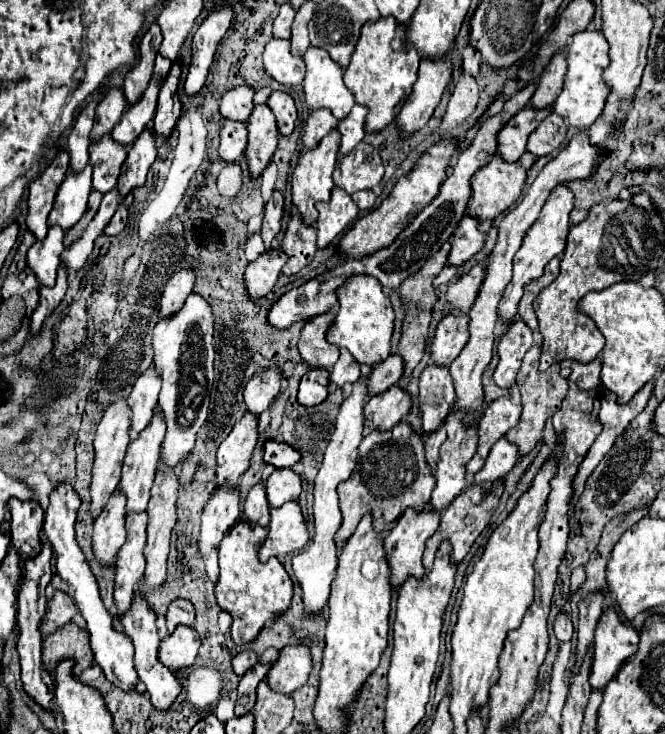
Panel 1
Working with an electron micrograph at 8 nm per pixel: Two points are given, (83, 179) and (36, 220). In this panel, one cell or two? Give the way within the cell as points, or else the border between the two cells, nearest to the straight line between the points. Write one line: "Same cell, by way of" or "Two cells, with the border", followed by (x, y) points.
Two cells, with the border (48, 227), (48, 217), (53, 209), (55, 196), (59, 191), (59, 186), (67, 177), (67, 172), (70, 171)

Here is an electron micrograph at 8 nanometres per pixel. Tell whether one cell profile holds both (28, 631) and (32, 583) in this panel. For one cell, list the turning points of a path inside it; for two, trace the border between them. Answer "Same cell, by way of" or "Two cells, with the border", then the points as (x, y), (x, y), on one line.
Same cell, by way of (31, 628)

